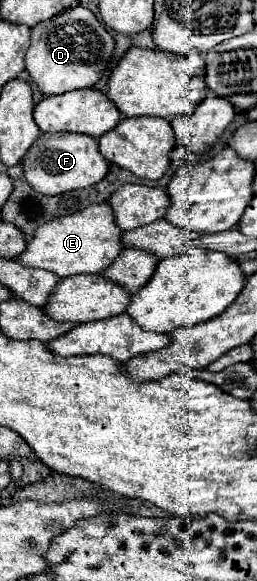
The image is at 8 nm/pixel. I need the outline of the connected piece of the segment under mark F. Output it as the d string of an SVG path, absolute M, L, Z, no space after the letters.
M40 134L26 152L22 166L28 184L44 196L88 188L100 182L108 172L108 162L100 154L96 138L90 138L86 134Z

